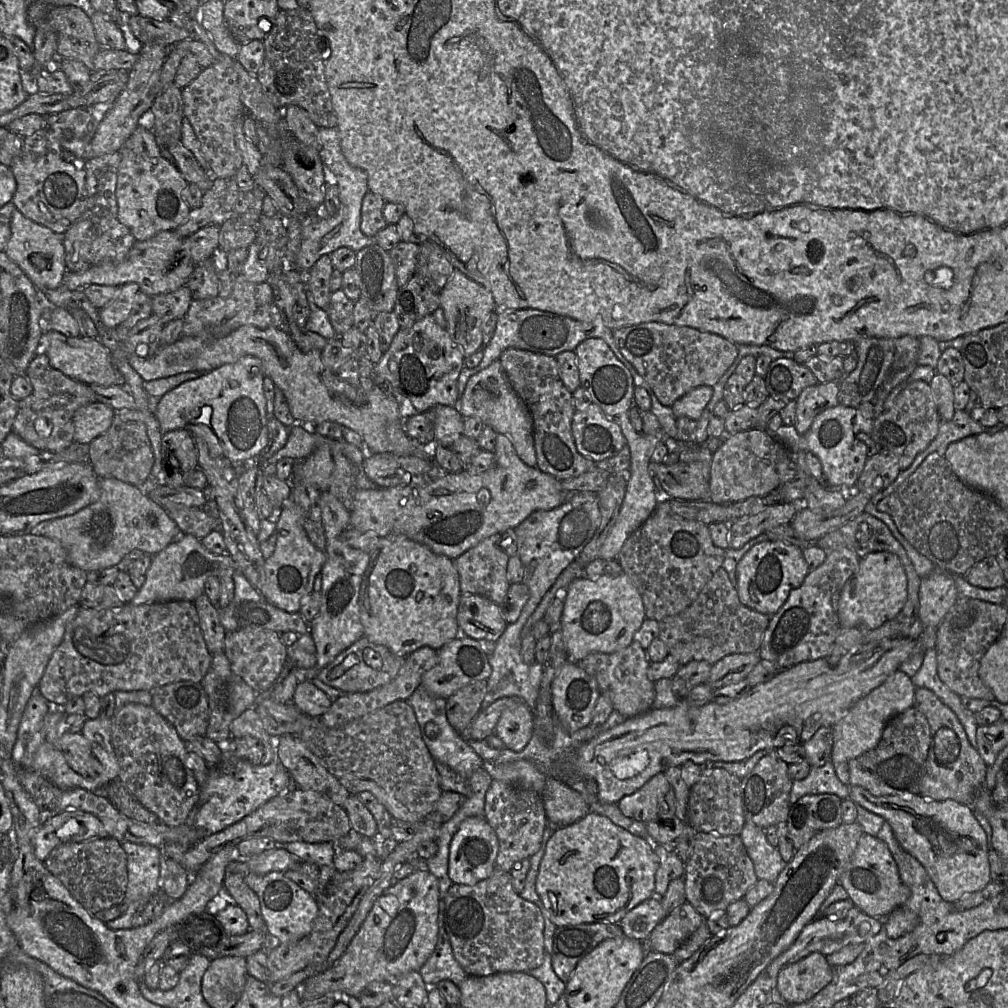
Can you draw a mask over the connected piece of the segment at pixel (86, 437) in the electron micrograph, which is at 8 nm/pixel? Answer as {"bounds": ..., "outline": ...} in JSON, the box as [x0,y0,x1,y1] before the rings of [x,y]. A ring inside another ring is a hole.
{"bounds":[73,401,114,444],"outline":[[[98,401],[78,408],[73,415],[74,441],[89,444],[109,429],[114,415],[109,405]]]}

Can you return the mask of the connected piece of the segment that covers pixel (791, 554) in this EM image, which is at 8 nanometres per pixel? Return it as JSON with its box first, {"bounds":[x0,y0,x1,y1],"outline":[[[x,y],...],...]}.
{"bounds":[736,540,810,616],"outline":[[[777,540],[754,545],[736,567],[737,594],[746,607],[772,616],[787,600],[792,589],[798,588],[810,572],[803,556],[803,548]]]}

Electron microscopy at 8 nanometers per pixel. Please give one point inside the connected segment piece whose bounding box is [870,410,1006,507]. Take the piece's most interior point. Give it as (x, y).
(961, 426)

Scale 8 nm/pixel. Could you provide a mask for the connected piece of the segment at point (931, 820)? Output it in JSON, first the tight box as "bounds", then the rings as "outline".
{"bounds":[848,785,991,903],"outline":[[[849,785],[848,799],[882,816],[889,823],[901,847],[924,866],[944,901],[954,903],[966,894],[981,891],[991,882],[988,857],[991,847],[971,806],[960,804],[954,800],[936,801],[921,795],[874,796],[866,789],[853,785]]]}

